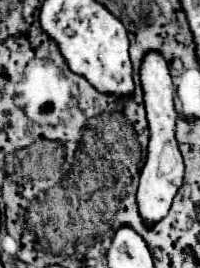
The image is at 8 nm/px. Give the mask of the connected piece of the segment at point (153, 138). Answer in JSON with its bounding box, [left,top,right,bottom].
[138,52,184,228]

